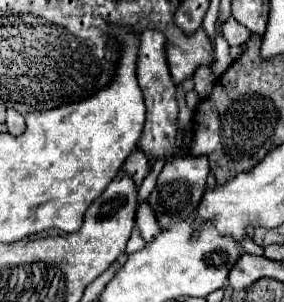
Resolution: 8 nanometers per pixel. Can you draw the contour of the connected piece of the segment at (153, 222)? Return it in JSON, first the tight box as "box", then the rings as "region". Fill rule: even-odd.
{"box":[137,203,161,241],"region":[[[141,203],[137,209],[137,227],[141,229],[141,237],[145,241],[151,241],[161,233],[161,227],[153,215],[153,209],[147,203]]]}

